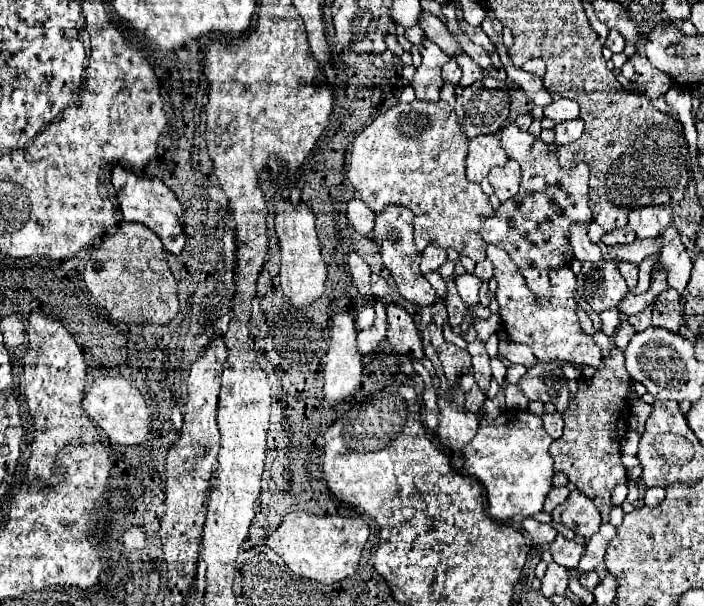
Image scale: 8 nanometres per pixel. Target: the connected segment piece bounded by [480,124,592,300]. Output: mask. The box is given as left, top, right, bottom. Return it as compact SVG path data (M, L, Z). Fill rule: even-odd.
M516 124L502 128L498 136L508 158L520 164L522 182L516 198L500 204L494 216L484 220L480 234L488 244L504 248L526 278L530 292L538 300L546 300L552 288L550 270L568 266L572 262L572 246L568 240L570 226L592 222L592 212L588 206L590 168L584 162L562 168L556 154L558 148L550 150L550 146L544 144L538 136L520 130Z

